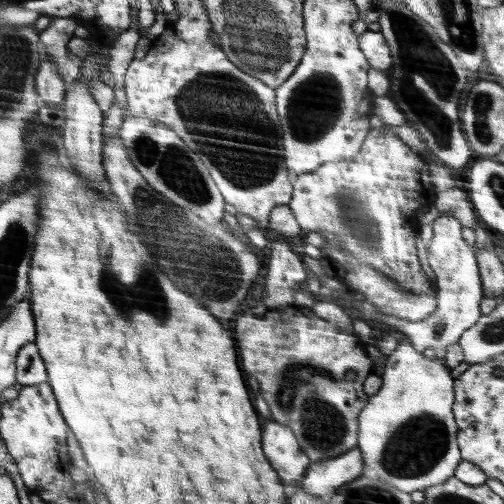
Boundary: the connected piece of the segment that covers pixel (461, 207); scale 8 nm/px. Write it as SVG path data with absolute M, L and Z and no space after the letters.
M459 182L454 188L444 190L444 192L435 192L434 198L436 201L433 205L440 212L456 212L456 216L460 216L460 220L464 220L464 227L474 229L476 232L478 217L472 208L468 191L463 183Z

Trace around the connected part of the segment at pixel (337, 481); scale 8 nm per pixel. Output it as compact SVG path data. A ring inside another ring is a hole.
M358 448L324 461L311 462L304 479L302 490L306 494L324 498L334 497L343 484L363 476L364 460Z

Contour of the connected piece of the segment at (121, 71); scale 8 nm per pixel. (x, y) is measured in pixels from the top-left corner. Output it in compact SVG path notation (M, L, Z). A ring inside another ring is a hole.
M136 20L136 28L129 28L128 33L122 33L118 39L109 45L108 71L112 73L115 82L113 89L115 100L119 102L119 106L124 111L128 105L128 98L124 89L125 75L128 66L134 59L136 45L140 37Z

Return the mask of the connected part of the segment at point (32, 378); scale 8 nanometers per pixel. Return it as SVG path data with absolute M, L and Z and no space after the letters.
M34 341L26 343L18 351L16 363L16 380L23 386L34 386L48 382L47 369L40 356L39 346Z

